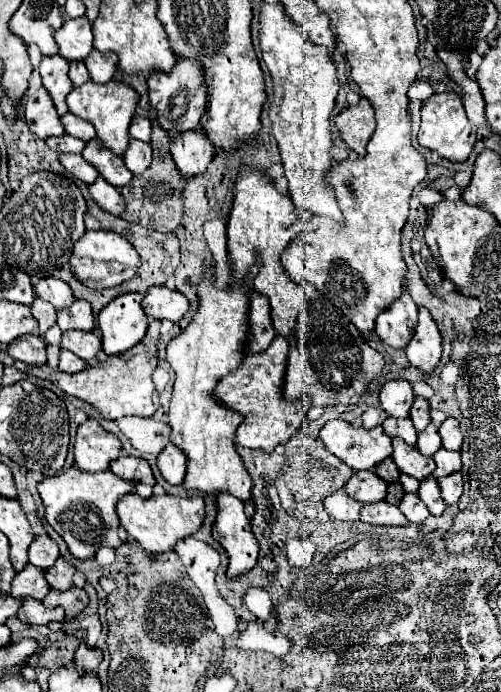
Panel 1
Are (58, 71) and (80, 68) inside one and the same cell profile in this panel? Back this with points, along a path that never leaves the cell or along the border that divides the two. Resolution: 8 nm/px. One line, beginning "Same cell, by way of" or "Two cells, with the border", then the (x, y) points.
Two cells, with the border (69, 62), (68, 77), (70, 77), (71, 82), (75, 86)

